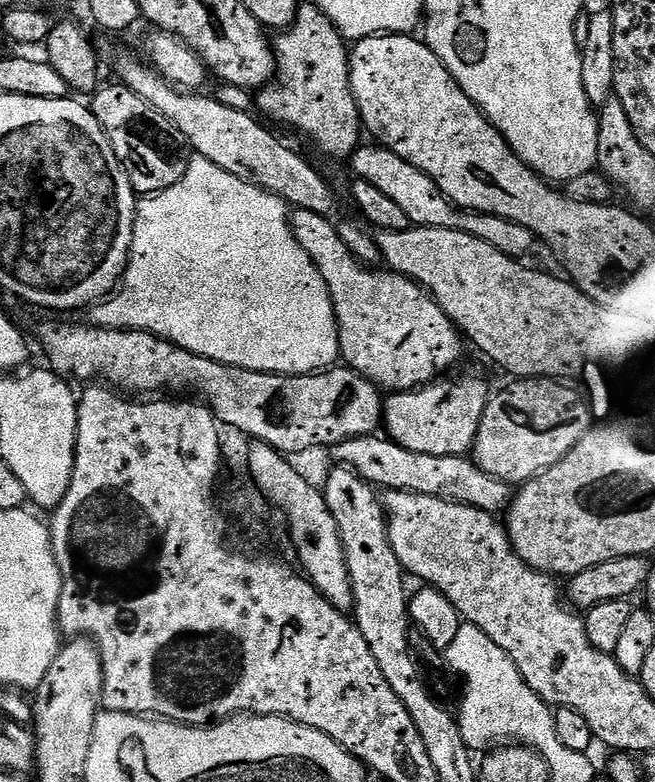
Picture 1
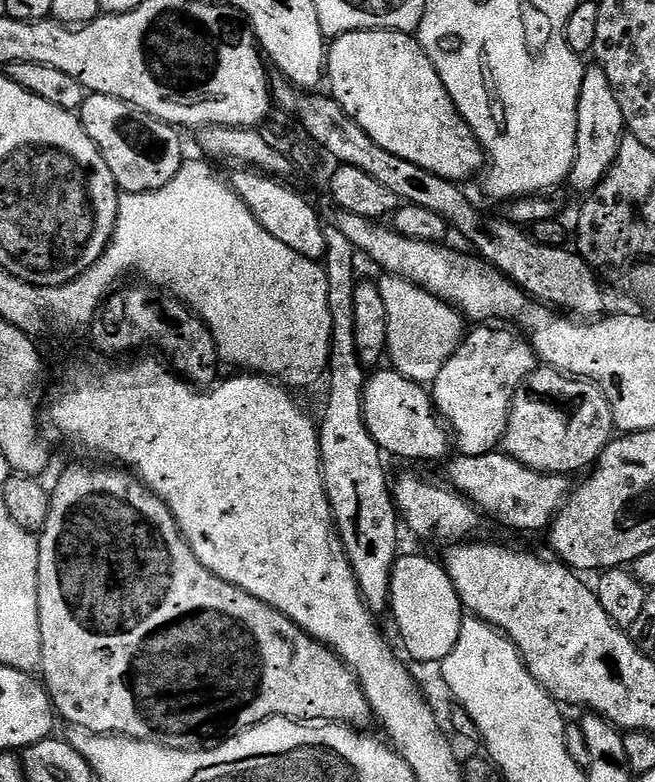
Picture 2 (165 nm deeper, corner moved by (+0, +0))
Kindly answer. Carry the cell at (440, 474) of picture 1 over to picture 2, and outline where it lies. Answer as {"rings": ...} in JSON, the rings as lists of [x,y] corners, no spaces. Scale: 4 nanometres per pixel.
{"rings":[[[497,450],[490,454],[478,454],[477,456],[456,454],[451,457],[448,466],[449,478],[447,477],[447,479],[450,481],[451,487],[462,493],[487,519],[489,516],[490,519],[497,520],[502,527],[513,528],[516,532],[541,531],[540,533],[543,533],[555,520],[556,515],[560,512],[560,507],[568,499],[570,491],[567,475],[539,472],[522,462],[518,462],[503,450]]]}

